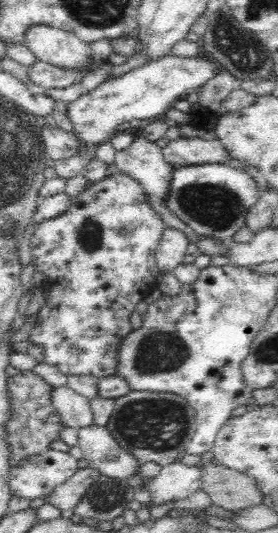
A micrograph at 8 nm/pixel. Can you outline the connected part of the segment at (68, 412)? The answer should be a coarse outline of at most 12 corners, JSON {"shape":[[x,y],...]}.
{"shape":[[67,386],[54,388],[51,401],[62,423],[92,426],[90,403]]}

